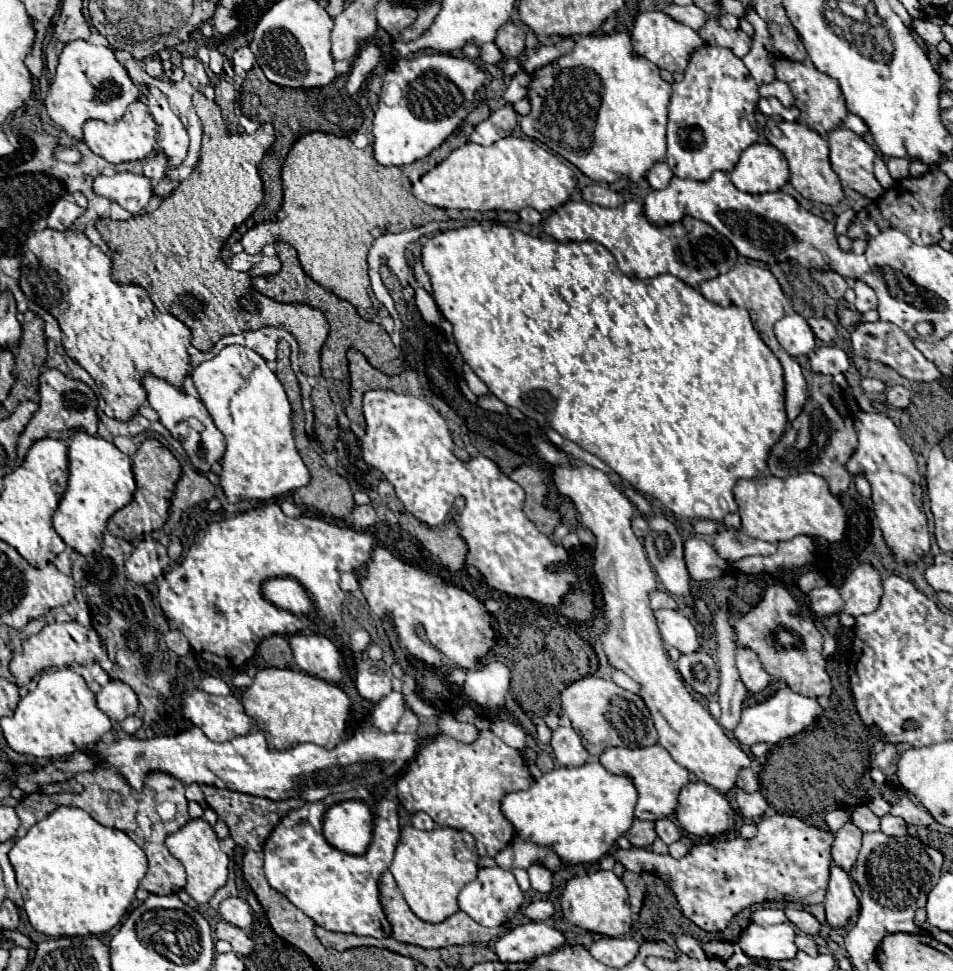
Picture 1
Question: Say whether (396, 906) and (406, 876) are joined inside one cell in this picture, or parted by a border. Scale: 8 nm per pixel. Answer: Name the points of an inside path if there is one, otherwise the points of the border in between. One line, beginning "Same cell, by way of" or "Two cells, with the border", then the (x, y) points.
Two cells, with the border (389, 869), (406, 903), (422, 921), (435, 924), (441, 923), (459, 910)

